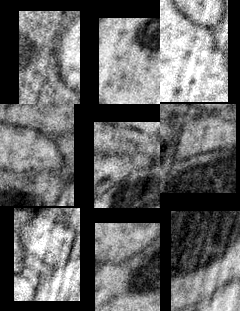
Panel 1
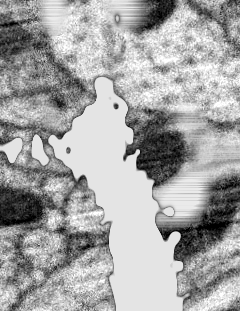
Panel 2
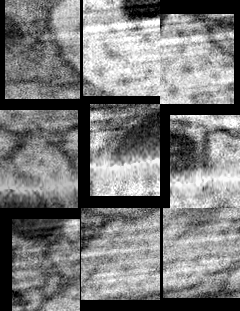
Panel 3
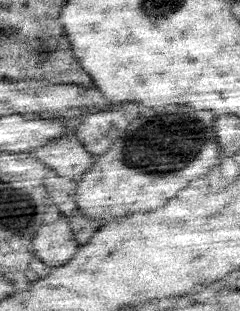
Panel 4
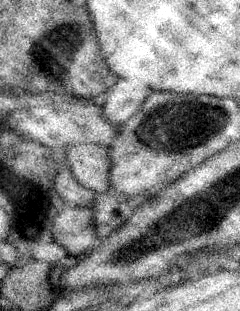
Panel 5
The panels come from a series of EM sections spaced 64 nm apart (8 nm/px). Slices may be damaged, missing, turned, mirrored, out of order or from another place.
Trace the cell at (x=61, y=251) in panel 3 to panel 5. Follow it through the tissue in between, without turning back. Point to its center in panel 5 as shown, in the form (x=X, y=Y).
(x=75, y=230)

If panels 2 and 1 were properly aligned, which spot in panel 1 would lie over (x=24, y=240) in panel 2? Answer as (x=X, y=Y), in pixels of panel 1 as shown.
(x=37, y=229)

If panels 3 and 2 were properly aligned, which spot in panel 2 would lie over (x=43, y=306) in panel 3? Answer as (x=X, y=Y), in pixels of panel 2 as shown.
(x=21, y=295)

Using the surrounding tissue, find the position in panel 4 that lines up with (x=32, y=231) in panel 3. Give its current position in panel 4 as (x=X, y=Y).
(x=10, y=221)

